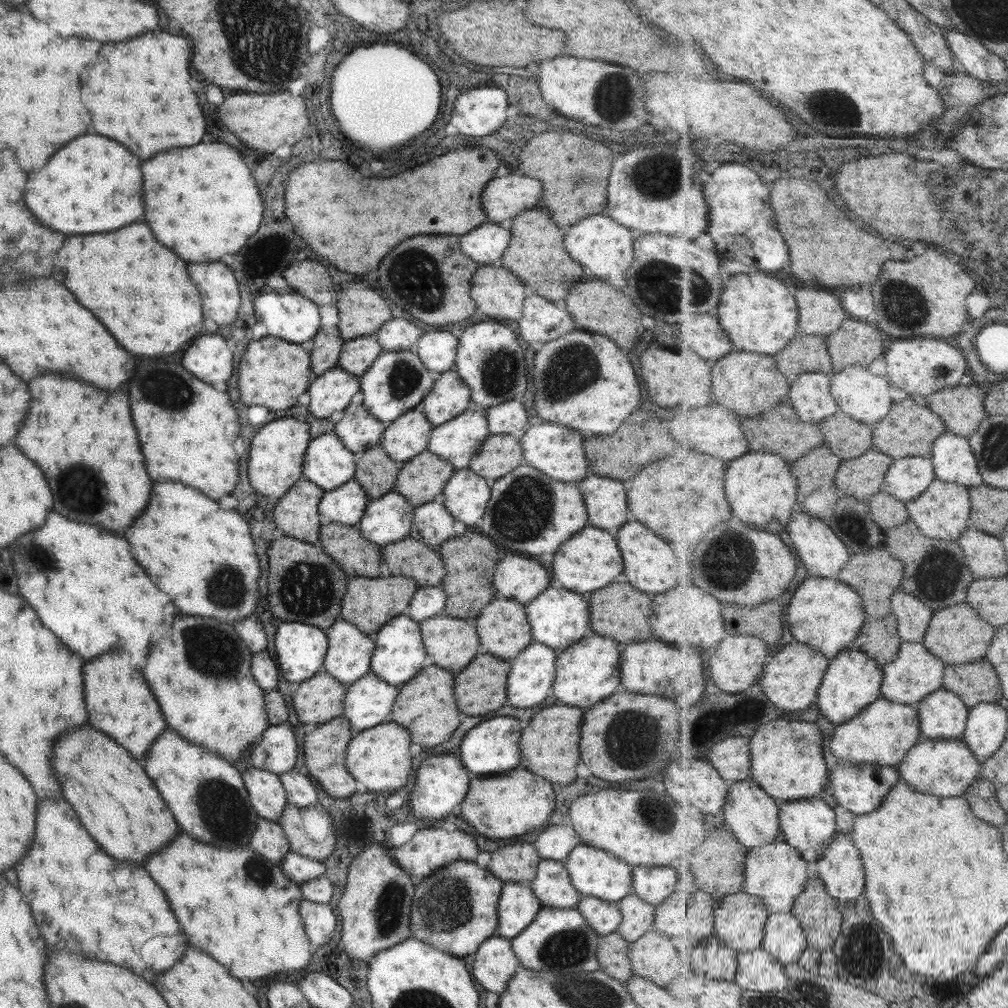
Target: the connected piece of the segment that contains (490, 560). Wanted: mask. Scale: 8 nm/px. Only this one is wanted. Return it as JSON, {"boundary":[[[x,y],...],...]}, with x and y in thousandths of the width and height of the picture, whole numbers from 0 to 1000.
{"boundary":[[[461,526],[448,535],[440,536],[432,544],[441,564],[441,571],[436,579],[442,591],[438,603],[441,611],[455,615],[469,615],[479,601],[489,594],[491,584],[488,580],[488,569],[491,559],[495,556],[493,544],[496,543],[483,532],[467,526]]]}

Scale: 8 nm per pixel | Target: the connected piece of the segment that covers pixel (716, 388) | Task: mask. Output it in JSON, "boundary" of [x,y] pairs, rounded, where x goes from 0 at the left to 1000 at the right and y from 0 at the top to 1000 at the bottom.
{"boundary":[[[731,347],[725,348],[707,363],[707,389],[715,403],[721,403],[737,413],[755,411],[767,406],[783,389],[785,377],[777,370],[767,353]]]}

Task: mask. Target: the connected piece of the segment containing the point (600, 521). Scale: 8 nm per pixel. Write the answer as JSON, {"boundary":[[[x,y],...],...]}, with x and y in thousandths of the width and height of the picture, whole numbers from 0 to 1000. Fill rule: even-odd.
{"boundary":[[[582,472],[574,480],[582,516],[594,526],[606,526],[616,522],[622,516],[620,506],[620,488],[614,478]]]}

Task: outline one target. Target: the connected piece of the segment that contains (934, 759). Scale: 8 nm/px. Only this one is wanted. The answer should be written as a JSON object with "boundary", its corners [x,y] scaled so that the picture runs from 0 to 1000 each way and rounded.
{"boundary":[[[915,733],[912,738],[900,745],[899,751],[890,761],[895,774],[902,777],[908,785],[932,791],[957,790],[959,782],[971,773],[971,758],[975,755],[968,751],[956,733]]]}

